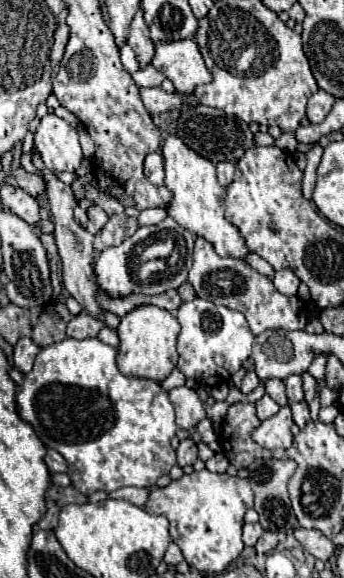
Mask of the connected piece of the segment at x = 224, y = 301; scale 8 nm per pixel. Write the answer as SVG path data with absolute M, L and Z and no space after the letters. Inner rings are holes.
M205 238L195 240L193 268L189 270L189 282L195 288L199 298L211 300L213 304L221 304L231 310L243 312L249 322L249 328L255 336L267 328L271 328L271 330L275 330L275 328L299 330L299 328L305 328L305 324L307 324L307 308L297 296L281 294L279 290L275 290L269 276L259 274L243 260L221 258Z

